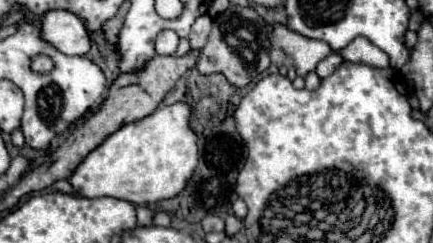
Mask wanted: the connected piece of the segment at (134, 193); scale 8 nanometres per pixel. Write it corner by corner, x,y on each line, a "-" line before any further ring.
185,102
157,108
143,120
125,124
97,146
73,172
69,182
85,198
119,198
131,204
155,204
175,198
197,168
197,134
189,126
193,108

